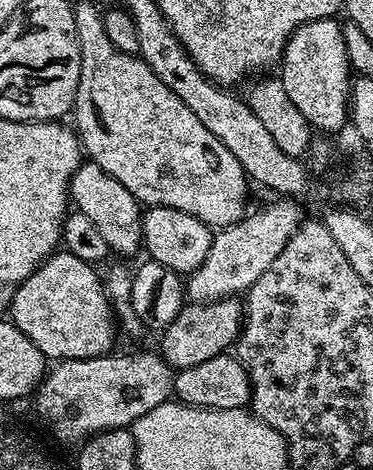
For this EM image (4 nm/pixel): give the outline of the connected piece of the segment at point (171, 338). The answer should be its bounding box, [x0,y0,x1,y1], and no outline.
[160,299,243,370]

